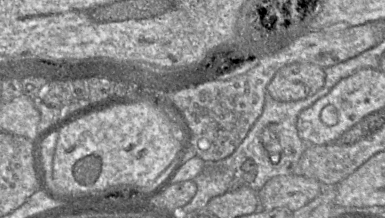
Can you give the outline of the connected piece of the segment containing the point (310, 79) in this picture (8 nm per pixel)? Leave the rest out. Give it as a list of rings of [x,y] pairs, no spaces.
[[[292,63],[276,72],[267,86],[267,93],[282,102],[304,100],[318,92],[325,83],[325,71],[320,66]]]

